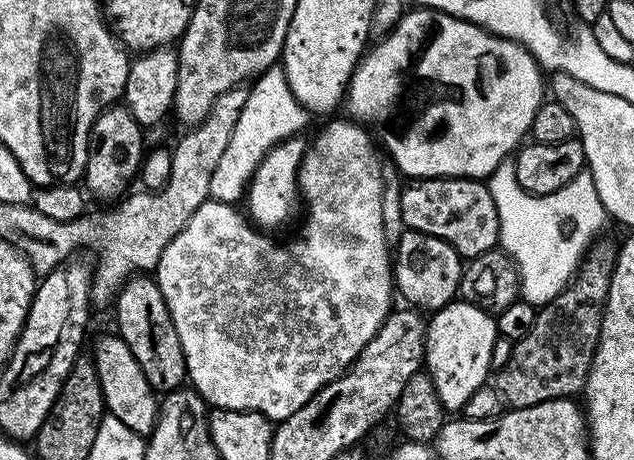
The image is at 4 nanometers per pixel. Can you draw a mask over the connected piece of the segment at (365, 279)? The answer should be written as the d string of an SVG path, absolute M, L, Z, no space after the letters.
M344 118L337 119L334 123L329 123L325 127L325 131L321 131L317 135L317 140L312 144L308 144L305 156L301 158L301 166L297 169L297 190L300 198L305 203L305 220L301 223L301 232L294 239L289 239L286 243L276 243L272 239L272 234L266 233L264 230L258 229L244 214L241 215L236 211L237 207L232 203L221 203L219 200L212 198L206 199L203 205L199 205L199 209L195 209L195 213L191 213L191 221L187 221L187 225L183 225L183 229L175 237L175 241L171 241L171 245L167 245L167 249L163 249L163 257L159 261L155 278L159 289L163 293L163 297L167 301L167 309L171 313L171 317L175 321L175 333L179 333L179 345L183 345L183 353L185 354L185 364L187 365L187 379L194 391L197 391L205 399L206 404L212 405L214 408L222 410L237 410L237 411L257 411L263 414L272 421L280 421L291 417L291 413L296 413L299 409L303 409L303 405L307 405L307 401L311 401L311 397L315 397L315 393L319 389L323 389L331 381L335 381L340 375L352 368L354 361L359 357L359 353L363 353L363 349L373 337L375 337L379 328L383 325L383 321L389 315L389 312L394 310L395 303L395 284L393 282L393 265L391 262L391 246L383 235L383 220L382 220L382 202L381 181L378 175L379 155L377 155L377 147L373 144L373 139L368 135L366 128L352 121L346 121Z

